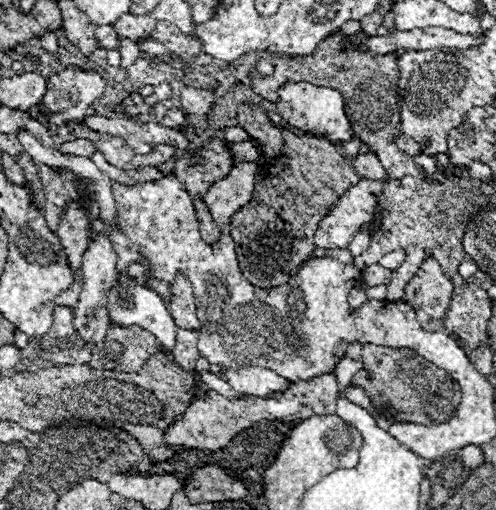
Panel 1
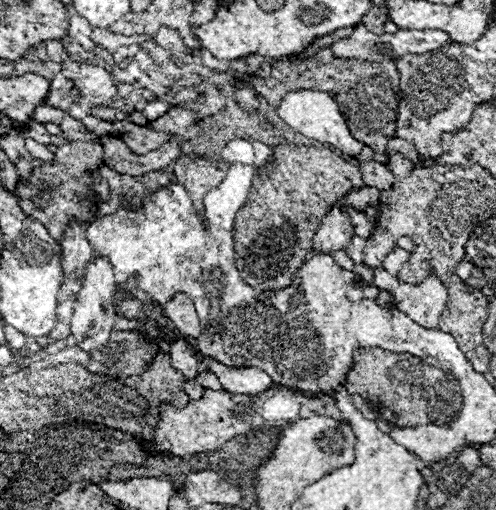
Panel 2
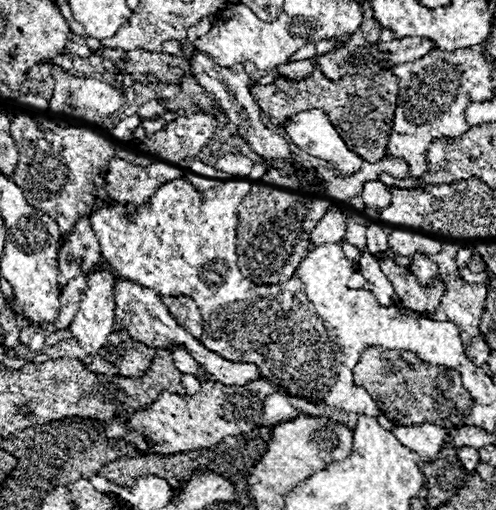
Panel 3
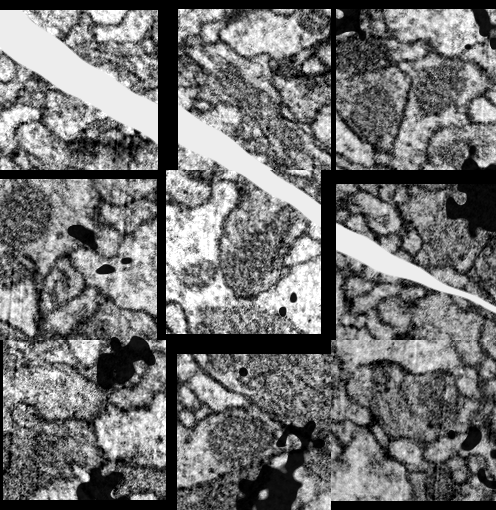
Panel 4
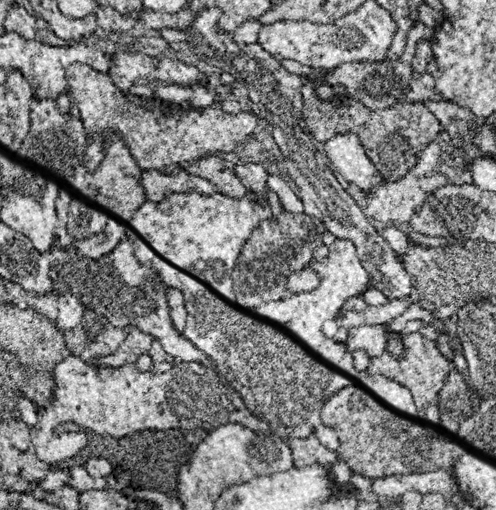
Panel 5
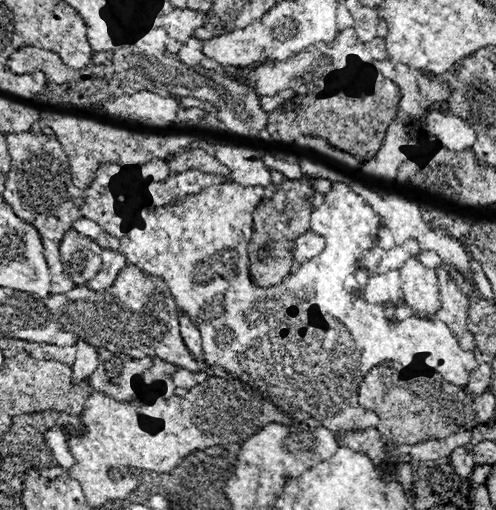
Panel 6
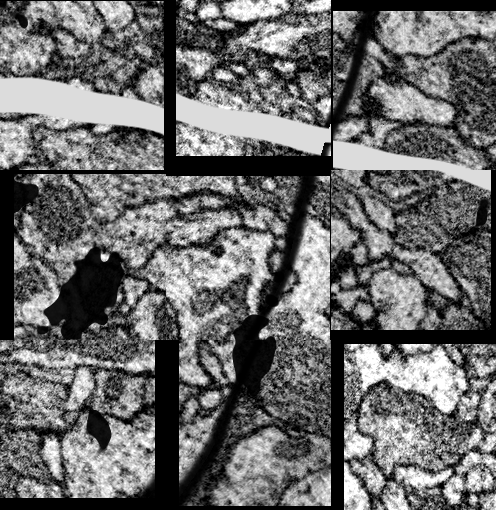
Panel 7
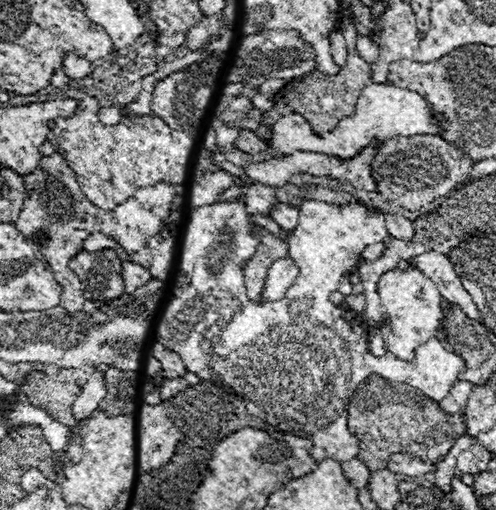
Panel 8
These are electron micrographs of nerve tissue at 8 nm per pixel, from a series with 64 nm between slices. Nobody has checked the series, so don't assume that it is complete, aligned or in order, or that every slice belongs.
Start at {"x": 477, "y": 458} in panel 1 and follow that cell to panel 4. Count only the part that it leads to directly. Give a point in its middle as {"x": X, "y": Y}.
{"x": 458, "y": 468}

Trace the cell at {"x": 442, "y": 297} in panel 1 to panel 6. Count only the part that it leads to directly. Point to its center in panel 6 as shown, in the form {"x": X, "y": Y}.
{"x": 384, "y": 288}

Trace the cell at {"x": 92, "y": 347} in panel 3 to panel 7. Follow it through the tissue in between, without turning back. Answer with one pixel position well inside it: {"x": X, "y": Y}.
{"x": 81, "y": 391}

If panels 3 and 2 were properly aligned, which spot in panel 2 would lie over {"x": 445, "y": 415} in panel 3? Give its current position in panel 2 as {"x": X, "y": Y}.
{"x": 443, "y": 421}

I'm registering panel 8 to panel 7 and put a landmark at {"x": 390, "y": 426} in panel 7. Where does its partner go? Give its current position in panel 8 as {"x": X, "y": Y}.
{"x": 384, "y": 414}

